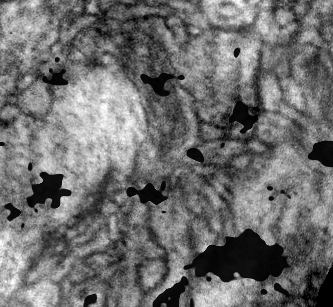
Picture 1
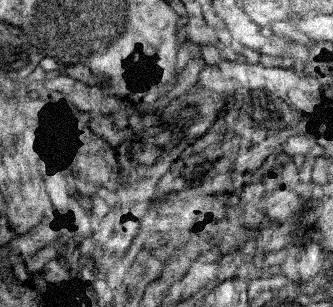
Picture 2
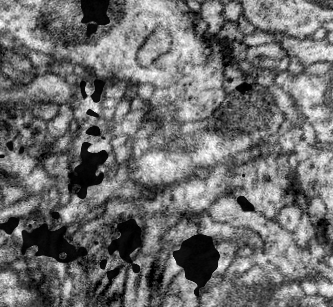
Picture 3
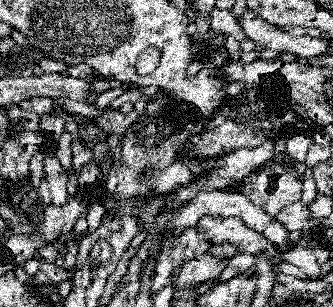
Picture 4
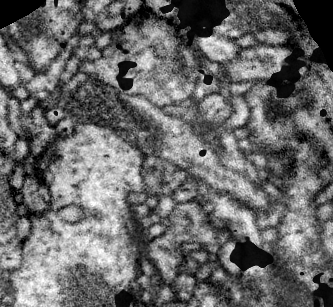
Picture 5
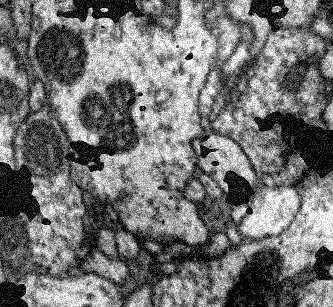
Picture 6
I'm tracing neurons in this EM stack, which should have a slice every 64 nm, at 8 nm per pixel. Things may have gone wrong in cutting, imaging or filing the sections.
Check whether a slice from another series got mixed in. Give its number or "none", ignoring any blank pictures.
6

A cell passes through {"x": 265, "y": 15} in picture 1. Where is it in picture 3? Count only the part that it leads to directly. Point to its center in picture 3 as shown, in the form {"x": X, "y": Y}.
{"x": 290, "y": 218}

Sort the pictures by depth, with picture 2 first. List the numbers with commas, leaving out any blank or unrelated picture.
2, 4, 3, 5, 1

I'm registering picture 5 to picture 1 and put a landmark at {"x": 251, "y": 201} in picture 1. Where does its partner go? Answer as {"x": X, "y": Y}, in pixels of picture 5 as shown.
{"x": 263, "y": 133}

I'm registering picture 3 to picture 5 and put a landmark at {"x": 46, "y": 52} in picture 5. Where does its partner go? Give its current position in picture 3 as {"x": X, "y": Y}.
{"x": 313, "y": 99}

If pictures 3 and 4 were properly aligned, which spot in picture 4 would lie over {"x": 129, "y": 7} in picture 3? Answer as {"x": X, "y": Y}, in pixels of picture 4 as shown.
{"x": 129, "y": 26}

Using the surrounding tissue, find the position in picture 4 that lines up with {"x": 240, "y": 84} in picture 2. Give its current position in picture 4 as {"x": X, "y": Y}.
{"x": 235, "y": 83}

